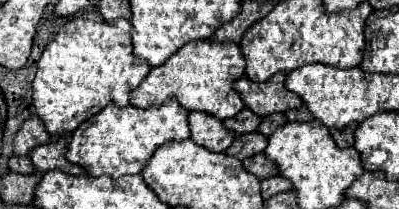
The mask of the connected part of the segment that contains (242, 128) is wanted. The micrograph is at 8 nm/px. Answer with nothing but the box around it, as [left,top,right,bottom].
[225,108,263,134]

